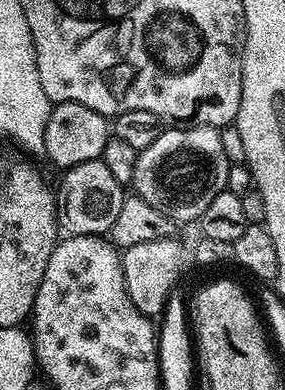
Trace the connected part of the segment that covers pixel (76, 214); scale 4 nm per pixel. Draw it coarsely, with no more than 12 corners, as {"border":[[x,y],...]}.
{"border":[[101,158],[56,186],[63,235],[109,235],[124,186]]}

